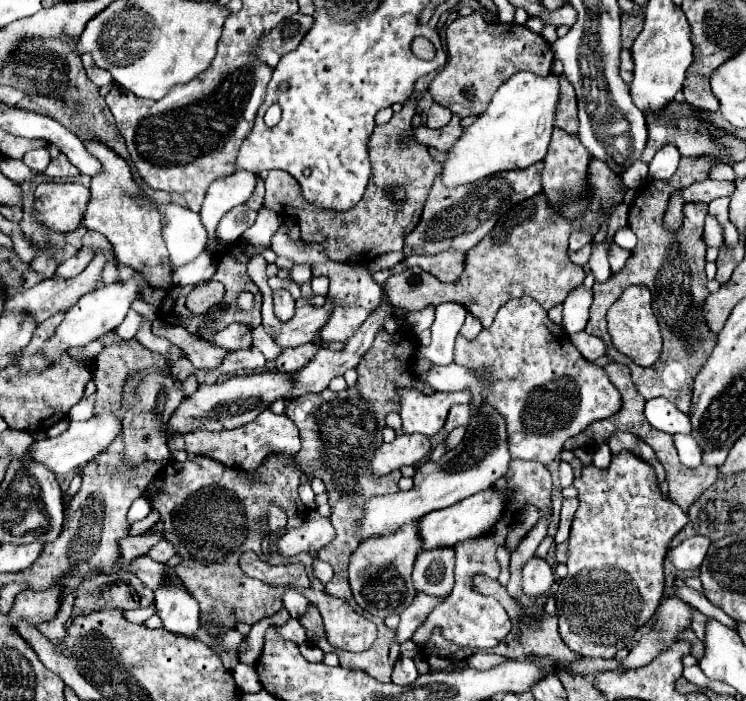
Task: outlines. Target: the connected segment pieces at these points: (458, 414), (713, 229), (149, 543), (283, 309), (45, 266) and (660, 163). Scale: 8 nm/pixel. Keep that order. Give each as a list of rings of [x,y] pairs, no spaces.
[[[458,404],[458,406],[450,408],[450,414],[448,414],[444,430],[452,432],[458,426],[468,426],[468,422],[470,422],[470,406],[468,404]]]
[[[706,216],[704,242],[706,242],[706,246],[714,246],[714,248],[720,248],[720,246],[724,244],[724,238],[722,238],[722,228],[720,228],[720,224],[718,224],[712,216]]]
[[[160,524],[156,526],[156,532],[152,536],[134,536],[134,538],[126,536],[126,538],[122,538],[120,540],[120,548],[122,548],[122,562],[120,564],[130,562],[136,556],[144,556],[160,538],[162,538]]]
[[[286,288],[274,292],[274,312],[276,312],[276,316],[280,320],[288,320],[288,318],[294,316],[294,312],[296,312],[294,298],[292,298],[292,294]]]
[[[40,250],[38,258],[34,258],[34,260],[30,262],[30,266],[32,266],[34,272],[40,272],[44,278],[54,276],[54,272],[56,272],[56,268],[58,268],[56,260],[48,254],[48,250]]]
[[[664,146],[656,156],[654,160],[650,162],[650,176],[648,176],[648,183],[662,178],[662,180],[668,180],[672,178],[672,174],[676,172],[678,168],[678,160],[680,160],[680,154],[674,146]]]

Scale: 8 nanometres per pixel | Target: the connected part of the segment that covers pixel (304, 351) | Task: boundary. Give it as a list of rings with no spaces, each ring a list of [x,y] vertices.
[[[314,342],[296,346],[296,348],[286,348],[286,350],[274,360],[276,370],[278,370],[278,372],[298,372],[298,370],[304,368],[304,364],[308,364],[308,360],[316,354],[316,348],[318,348],[318,344],[314,344]]]

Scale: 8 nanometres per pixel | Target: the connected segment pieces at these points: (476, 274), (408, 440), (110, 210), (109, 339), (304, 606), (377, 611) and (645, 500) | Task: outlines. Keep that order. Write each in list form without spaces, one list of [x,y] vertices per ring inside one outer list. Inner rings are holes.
[[[594,158],[590,164],[590,186],[594,192],[594,200],[582,220],[566,224],[566,220],[554,218],[554,212],[548,208],[544,194],[536,194],[530,200],[516,204],[508,214],[500,218],[500,224],[476,244],[476,248],[468,250],[466,268],[456,282],[440,282],[436,276],[424,272],[422,268],[402,270],[388,276],[388,280],[384,282],[386,298],[394,306],[402,306],[408,312],[422,310],[428,304],[458,302],[464,304],[476,318],[480,318],[484,328],[492,324],[500,306],[504,306],[512,298],[530,296],[540,302],[544,310],[550,310],[552,306],[564,302],[564,298],[584,282],[584,268],[574,264],[570,256],[566,256],[570,234],[580,230],[584,230],[586,234],[596,234],[600,230],[598,221],[602,216],[601,210],[616,208],[626,192],[622,176],[612,172],[612,168],[608,168],[608,164],[598,158]]]
[[[402,434],[392,444],[382,444],[374,452],[370,466],[376,476],[382,476],[392,470],[398,470],[404,464],[416,466],[430,454],[430,450],[432,450],[432,444],[428,436]]]
[[[86,140],[84,146],[100,160],[102,172],[92,176],[92,200],[88,204],[82,226],[104,234],[114,246],[118,262],[142,272],[150,286],[170,288],[172,268],[168,264],[168,250],[164,248],[162,238],[162,216],[156,212],[156,206],[152,204],[154,200],[144,194],[142,186],[132,174],[130,164],[120,154],[116,154],[100,140]]]
[[[108,332],[100,336],[100,342],[104,344],[104,350],[96,358],[96,366],[92,366],[92,380],[96,384],[96,404],[94,412],[100,414],[104,410],[118,410],[124,400],[124,384],[130,376],[142,372],[142,370],[168,370],[168,364],[164,360],[158,360],[156,352],[150,352],[144,348],[138,340],[122,340],[116,332]]]
[[[286,588],[286,592],[284,592],[284,604],[286,604],[286,610],[290,612],[292,618],[302,618],[308,612],[310,600],[306,596],[302,596],[298,590]]]
[[[416,520],[404,524],[404,528],[390,532],[388,536],[372,536],[362,540],[350,556],[350,588],[356,602],[374,616],[402,614],[402,610],[414,600],[416,590],[412,588],[412,566],[420,552],[420,536],[416,536]]]
[[[626,450],[612,458],[608,470],[584,466],[582,478],[576,478],[574,486],[578,488],[580,508],[576,510],[568,540],[568,576],[560,580],[556,592],[558,630],[564,644],[572,651],[582,656],[610,660],[618,650],[626,648],[626,638],[634,636],[636,630],[654,616],[664,594],[662,562],[668,544],[686,526],[688,516],[670,498],[660,494],[652,466]],[[590,648],[600,648],[602,654],[594,654]]]

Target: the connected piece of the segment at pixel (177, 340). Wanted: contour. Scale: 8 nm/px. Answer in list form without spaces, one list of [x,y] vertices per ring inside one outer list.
[[[158,318],[152,322],[152,332],[156,336],[168,338],[174,346],[184,350],[188,354],[190,362],[194,364],[194,368],[212,370],[218,364],[222,364],[224,356],[228,354],[226,348],[214,346],[210,342],[204,342],[204,340],[198,340],[190,332],[186,332],[182,326],[170,326],[170,324],[166,324],[166,322],[158,320]]]

